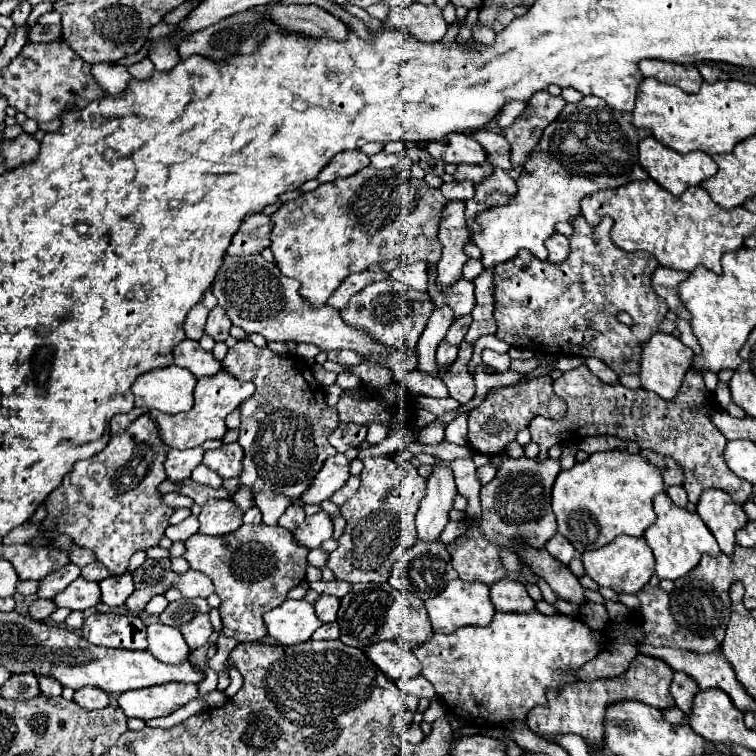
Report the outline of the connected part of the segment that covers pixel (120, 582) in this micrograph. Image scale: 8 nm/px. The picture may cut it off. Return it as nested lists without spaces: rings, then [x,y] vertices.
[[[128,572],[128,574],[120,574],[120,576],[110,576],[110,578],[100,582],[100,590],[102,590],[102,602],[104,604],[122,606],[134,590],[132,574]]]

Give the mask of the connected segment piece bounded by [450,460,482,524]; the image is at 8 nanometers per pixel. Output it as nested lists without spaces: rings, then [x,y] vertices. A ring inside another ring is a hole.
[[[452,460],[452,470],[456,476],[458,494],[462,494],[468,500],[466,514],[472,514],[470,524],[478,524],[480,520],[480,480],[476,476],[476,466],[472,460]]]

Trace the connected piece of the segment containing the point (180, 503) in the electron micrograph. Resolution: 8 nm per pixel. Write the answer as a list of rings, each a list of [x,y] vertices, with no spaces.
[[[172,492],[172,494],[164,494],[162,496],[162,502],[166,506],[172,506],[172,508],[192,508],[194,500],[190,500],[188,496],[182,496],[178,492]]]

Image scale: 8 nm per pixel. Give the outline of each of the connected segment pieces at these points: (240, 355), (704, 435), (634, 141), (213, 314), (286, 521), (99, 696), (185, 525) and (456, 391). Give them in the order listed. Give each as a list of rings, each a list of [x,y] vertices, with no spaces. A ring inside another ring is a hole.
[[[248,338],[228,350],[222,368],[236,378],[252,380],[256,392],[240,406],[240,446],[244,448],[240,484],[250,488],[252,496],[262,490],[284,492],[298,500],[312,484],[324,460],[336,454],[328,436],[338,424],[338,414],[326,404],[324,388],[316,382],[310,366],[296,356],[276,356],[272,350],[256,348]]]
[[[584,364],[564,372],[558,380],[554,380],[554,392],[566,402],[568,412],[562,420],[536,416],[530,422],[528,430],[532,434],[532,442],[540,446],[536,460],[544,462],[548,458],[548,448],[554,444],[576,444],[588,436],[618,436],[622,440],[634,440],[640,448],[654,450],[660,456],[674,458],[684,470],[684,490],[688,492],[688,500],[692,504],[698,504],[700,494],[708,488],[728,492],[738,504],[748,502],[752,484],[740,480],[730,472],[730,468],[726,468],[726,438],[710,420],[710,414],[716,408],[716,400],[706,390],[700,372],[686,372],[674,400],[660,400],[656,394],[644,392],[642,388],[630,390],[622,384],[606,384]]]
[[[584,96],[580,102],[564,106],[528,156],[516,180],[516,196],[508,204],[476,216],[480,232],[472,234],[472,242],[482,250],[484,268],[492,268],[504,262],[504,258],[514,258],[522,248],[546,260],[548,250],[544,242],[556,234],[558,222],[570,222],[580,214],[580,202],[586,196],[648,178],[638,162],[640,130],[630,120],[632,114],[620,114],[596,96]]]
[[[216,306],[214,310],[210,310],[208,322],[206,322],[206,334],[210,338],[214,338],[216,342],[224,342],[228,338],[230,326],[232,326],[232,322],[228,320],[226,312],[220,306]]]
[[[292,502],[292,504],[288,506],[288,510],[282,514],[282,518],[278,520],[278,524],[280,524],[282,528],[286,528],[286,530],[290,530],[290,532],[294,532],[294,530],[298,528],[298,524],[300,524],[304,518],[306,518],[304,508],[302,508],[302,506],[298,506],[296,502]]]
[[[88,686],[88,688],[80,688],[74,694],[74,702],[84,710],[100,710],[108,706],[108,694],[100,688]]]
[[[188,516],[182,524],[178,524],[178,526],[168,526],[166,528],[166,536],[172,540],[172,542],[176,542],[176,540],[186,540],[186,538],[190,538],[192,534],[196,534],[198,532],[198,518],[194,518],[194,516]]]
[[[460,344],[460,354],[456,358],[456,362],[450,366],[448,372],[444,372],[440,378],[442,382],[448,386],[448,392],[454,400],[458,400],[460,404],[466,404],[476,388],[474,388],[474,378],[470,376],[470,372],[466,370],[468,360],[472,358],[472,348],[468,348],[468,344]]]

